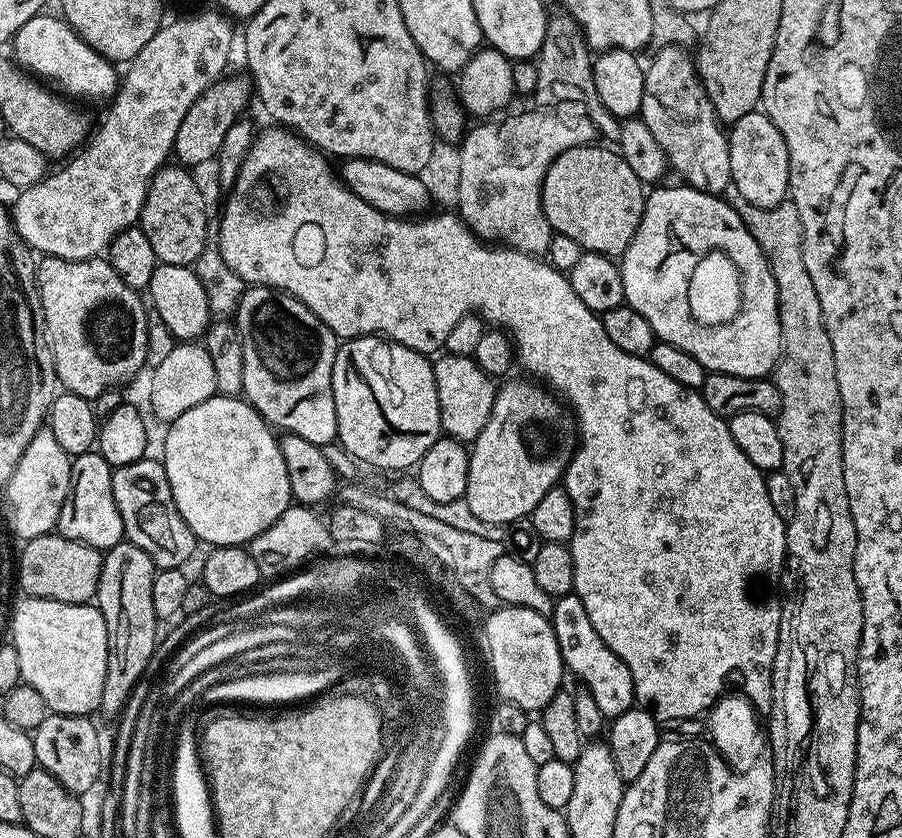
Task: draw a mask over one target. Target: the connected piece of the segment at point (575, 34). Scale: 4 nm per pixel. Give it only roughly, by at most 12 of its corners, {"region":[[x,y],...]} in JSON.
{"region":[[548,17],[536,96],[580,100],[601,137],[621,121],[598,98],[593,53],[574,17]]}

